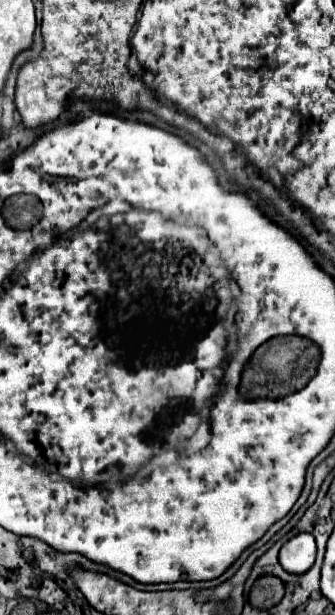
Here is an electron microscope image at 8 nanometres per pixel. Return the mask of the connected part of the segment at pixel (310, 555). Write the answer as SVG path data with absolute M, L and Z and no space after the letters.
M298 533L280 549L280 565L288 573L306 573L316 559L316 541L312 533Z

